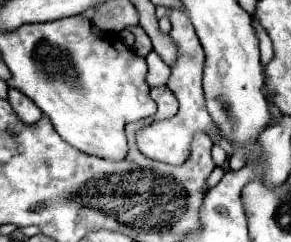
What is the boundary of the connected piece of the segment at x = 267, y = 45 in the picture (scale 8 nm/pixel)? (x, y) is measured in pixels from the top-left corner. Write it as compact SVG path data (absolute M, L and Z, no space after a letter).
M254 20L254 26L256 26L256 30L258 30L258 38L260 38L260 54L262 54L262 64L266 66L270 60L272 60L272 56L274 56L274 50L272 50L272 42L270 42L270 38L268 38L268 34L258 26L258 22Z

